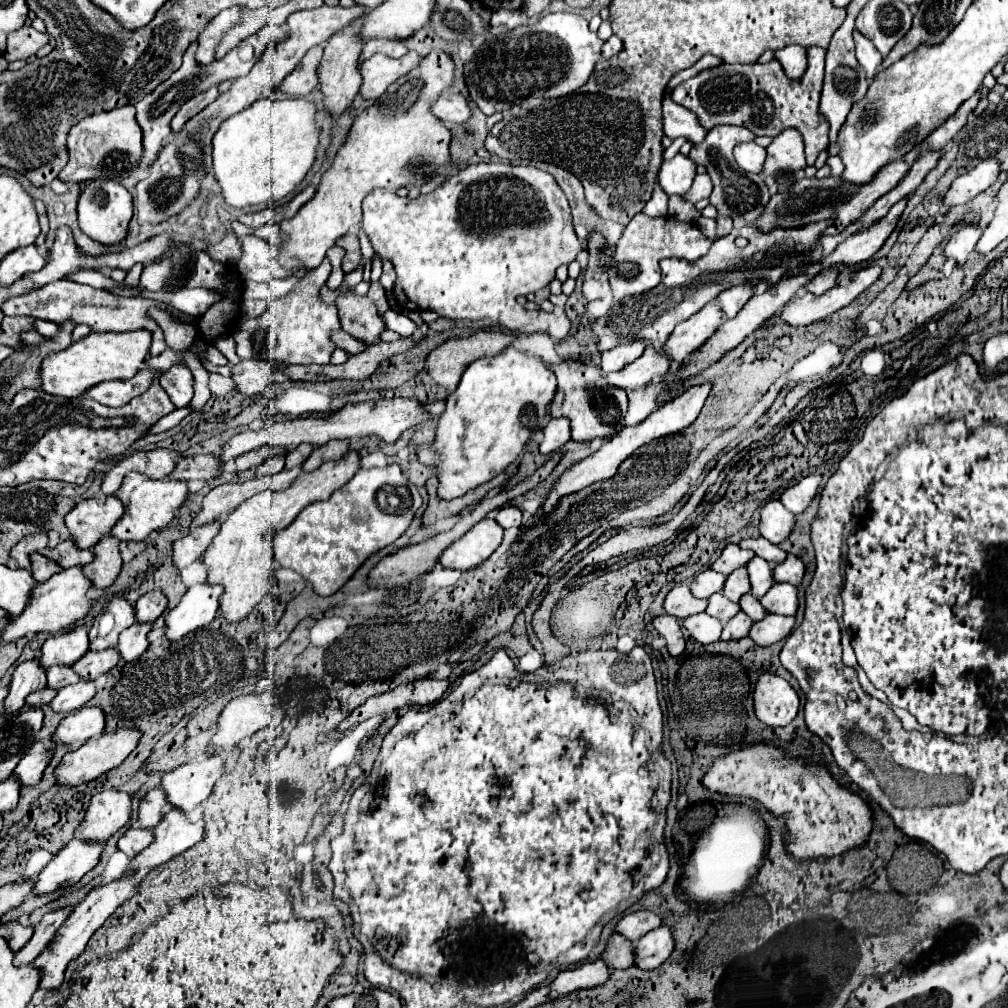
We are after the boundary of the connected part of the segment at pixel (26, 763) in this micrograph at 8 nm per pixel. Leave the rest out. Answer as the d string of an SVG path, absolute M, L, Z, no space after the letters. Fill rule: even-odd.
M44 750L44 752L28 752L20 764L14 770L14 776L18 776L22 780L24 786L32 786L38 784L46 766L52 760L52 750Z

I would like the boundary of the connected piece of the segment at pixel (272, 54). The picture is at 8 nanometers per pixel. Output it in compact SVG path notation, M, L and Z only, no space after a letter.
M356 4L352 8L342 8L342 6L322 6L314 10L300 10L288 16L286 20L286 36L280 42L272 42L264 56L252 66L248 76L232 80L232 86L228 92L220 94L212 104L208 104L202 112L198 112L194 118L190 118L180 132L176 132L170 138L170 144L162 148L154 164L148 168L148 178L140 180L136 184L138 196L134 200L134 214L138 224L160 224L162 220L168 220L170 216L180 214L188 202L198 196L200 192L200 178L208 174L208 168L212 168L212 158L210 158L210 144L212 136L216 134L216 128L230 116L246 110L250 104L256 102L256 98L264 90L274 90L282 84L282 80L296 68L300 58L312 48L312 46L322 46L326 40L330 40L336 32L344 30L350 26L354 20L364 16L366 8Z

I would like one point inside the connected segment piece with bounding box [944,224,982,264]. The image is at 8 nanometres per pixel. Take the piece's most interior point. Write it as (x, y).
(962, 243)

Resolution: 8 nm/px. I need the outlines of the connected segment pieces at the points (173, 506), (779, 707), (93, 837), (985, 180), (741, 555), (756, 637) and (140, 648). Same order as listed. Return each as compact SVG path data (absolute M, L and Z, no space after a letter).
M128 472L124 476L124 482L120 486L120 490L116 492L116 498L122 502L124 506L124 514L122 518L112 526L110 536L118 538L120 542L140 542L144 538L148 538L150 532L168 526L168 522L174 518L174 512L184 504L188 496L186 490L186 482L182 480L148 480L146 476L140 476L138 472Z
M760 674L754 688L754 714L766 726L786 726L798 714L796 690L778 674Z
M104 790L94 794L84 818L80 822L78 838L86 842L104 844L116 830L120 830L132 812L132 796L120 790Z
M984 160L980 162L974 170L958 176L950 190L944 194L942 204L944 206L958 206L958 204L966 204L970 202L974 196L978 196L980 192L984 192L986 188L990 188L1000 174L1000 164L996 160Z
M728 544L728 546L722 550L720 558L712 564L712 570L716 570L716 572L728 576L728 574L732 574L734 570L746 566L748 560L750 560L752 556L754 556L752 552L748 552L748 550L740 550L736 544Z
M766 614L760 622L754 622L748 636L758 644L758 646L770 646L790 634L794 626L792 616L770 616Z
M136 622L130 628L126 628L120 634L120 642L118 642L118 652L122 656L122 660L136 660L146 648L148 648L148 632L150 632L152 624L144 624L144 622Z

